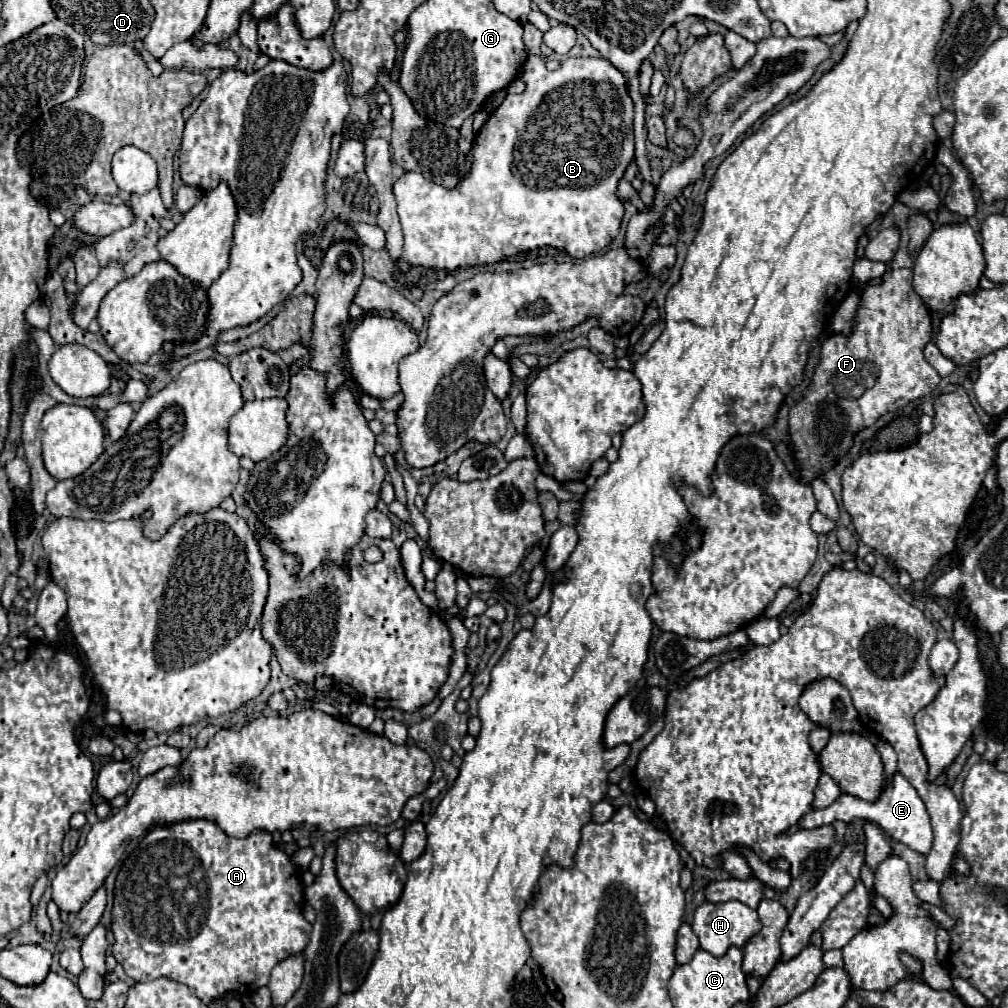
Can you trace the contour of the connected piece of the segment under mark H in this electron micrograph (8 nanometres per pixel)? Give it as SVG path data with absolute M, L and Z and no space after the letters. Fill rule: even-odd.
M737 900L717 902L717 904L713 904L713 902L701 904L695 910L695 918L693 918L691 926L693 926L693 932L699 936L701 948L711 952L713 956L723 956L727 952L727 948L733 944L737 948L743 948L743 944L761 930L761 922L757 918L757 912Z

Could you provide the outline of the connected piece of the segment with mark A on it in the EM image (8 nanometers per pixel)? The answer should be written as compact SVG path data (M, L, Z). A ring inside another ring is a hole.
M185 820L169 826L155 826L145 834L139 846L129 854L129 858L123 862L117 874L115 890L113 890L113 908L111 908L111 932L115 936L111 954L123 966L129 978L137 982L151 982L161 976L171 978L175 982L181 982L193 988L197 998L201 998L205 1004L225 996L227 992L251 996L261 986L267 986L273 966L277 966L281 960L289 956L299 956L305 950L307 940L311 938L311 924L303 918L301 906L303 906L301 878L295 874L295 868L289 862L287 854L273 844L273 836L269 832L251 832L251 836L247 838L231 838L215 822L209 822L209 820Z

